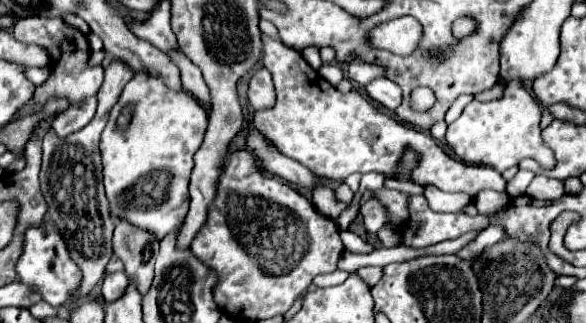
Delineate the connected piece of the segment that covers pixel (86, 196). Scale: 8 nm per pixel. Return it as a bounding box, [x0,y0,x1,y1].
[40,62,134,300]

